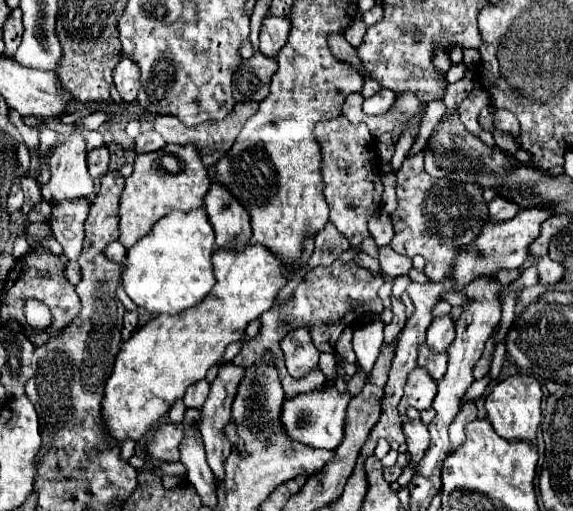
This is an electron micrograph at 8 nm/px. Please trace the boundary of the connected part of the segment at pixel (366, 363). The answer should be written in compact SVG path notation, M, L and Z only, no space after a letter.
M372 319L354 329L354 339L352 339L354 353L358 357L358 363L366 371L374 367L374 361L380 355L382 339L384 339L384 323L380 319Z

